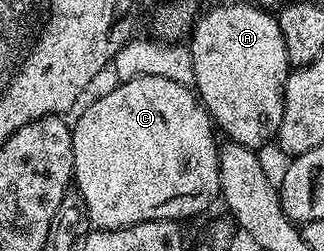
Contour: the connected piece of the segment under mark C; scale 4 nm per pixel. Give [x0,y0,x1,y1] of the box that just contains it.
[72,76,220,232]

